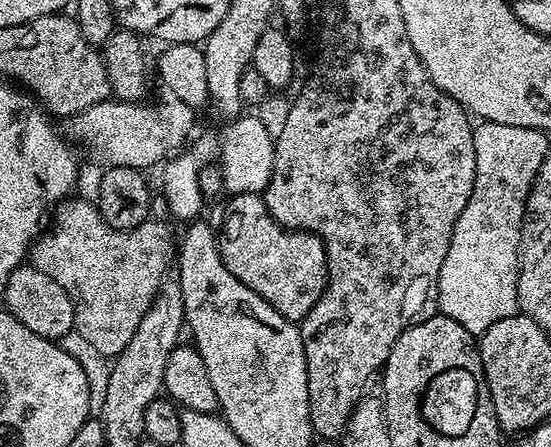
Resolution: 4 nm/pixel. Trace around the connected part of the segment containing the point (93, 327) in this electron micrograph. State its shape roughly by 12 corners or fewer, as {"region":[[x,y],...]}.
{"region":[[66,199],[27,257],[113,359],[171,261],[169,229]]}

